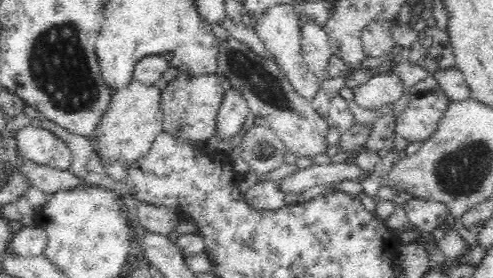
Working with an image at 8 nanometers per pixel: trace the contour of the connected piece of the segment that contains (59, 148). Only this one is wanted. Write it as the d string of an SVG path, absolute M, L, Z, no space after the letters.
M28 125L16 133L16 138L19 151L27 160L55 170L71 169L73 151L50 130Z

